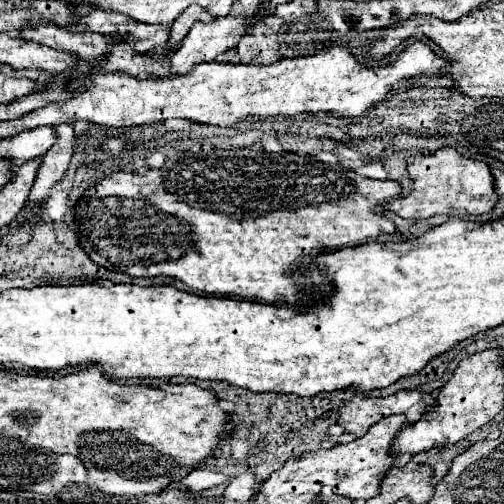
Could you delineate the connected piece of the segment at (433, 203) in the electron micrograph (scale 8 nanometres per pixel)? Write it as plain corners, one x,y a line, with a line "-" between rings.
450,147
438,149
430,157
412,157
412,179
414,179
412,195
393,198
384,205
385,210
405,219
426,219
434,215
468,217
490,213
498,203
494,175
490,173
488,163
466,159
456,149

